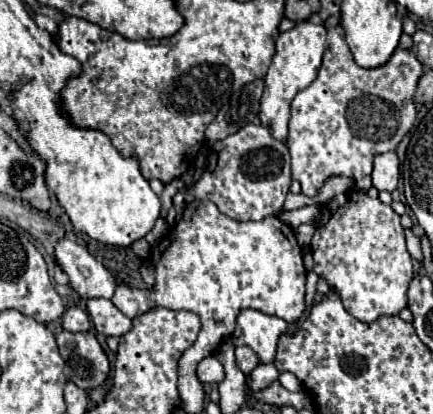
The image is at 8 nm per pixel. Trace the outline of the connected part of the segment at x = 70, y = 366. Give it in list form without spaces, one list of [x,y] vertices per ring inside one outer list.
[[[93,332],[57,334],[59,354],[65,360],[65,376],[83,390],[101,386],[109,376],[109,360]]]

